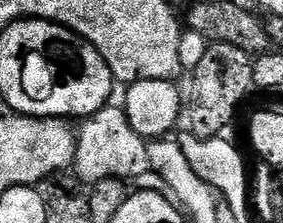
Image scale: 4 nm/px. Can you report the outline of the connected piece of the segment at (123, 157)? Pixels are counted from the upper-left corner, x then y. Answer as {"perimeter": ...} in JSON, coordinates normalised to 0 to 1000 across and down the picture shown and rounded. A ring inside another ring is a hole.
{"perimeter":[[[435,475],[364,480],[357,498],[307,520],[279,556],[261,780],[300,830],[378,803],[491,807],[537,758],[523,664],[527,646],[509,619],[488,596],[473,596],[473,578],[459,578],[459,552],[438,507]]]}

